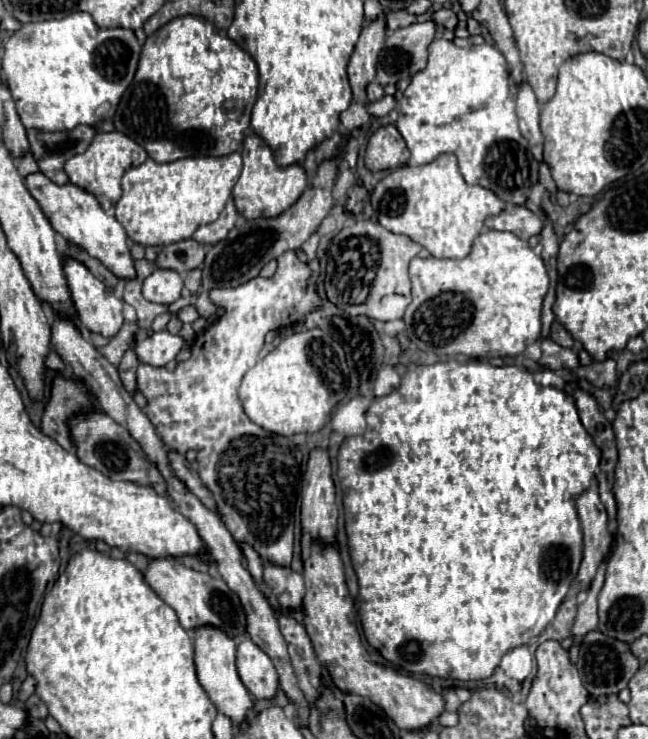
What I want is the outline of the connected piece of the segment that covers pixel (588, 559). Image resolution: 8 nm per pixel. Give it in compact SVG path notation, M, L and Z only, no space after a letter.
M595 481L577 499L577 513L583 529L583 561L575 583L579 589L587 591L597 573L597 567L601 565L611 545L611 535L607 531L607 511L599 499L599 489Z

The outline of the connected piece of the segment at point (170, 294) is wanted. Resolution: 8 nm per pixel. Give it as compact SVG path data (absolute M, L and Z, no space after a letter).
M155 269L143 283L143 297L153 303L171 305L181 297L183 279L171 269Z

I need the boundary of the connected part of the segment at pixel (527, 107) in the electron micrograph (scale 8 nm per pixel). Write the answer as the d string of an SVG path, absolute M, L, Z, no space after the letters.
M527 83L519 87L517 115L519 115L521 135L529 141L529 151L533 153L537 163L541 163L543 161L543 135L539 129L539 103L535 99L533 89Z

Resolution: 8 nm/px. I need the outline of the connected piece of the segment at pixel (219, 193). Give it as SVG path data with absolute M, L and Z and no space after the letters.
M237 151L225 157L187 157L173 163L155 163L153 159L147 159L143 165L133 167L123 175L123 195L115 207L115 217L125 227L127 237L141 245L171 245L189 239L197 227L219 217L239 179L241 167L241 155Z

